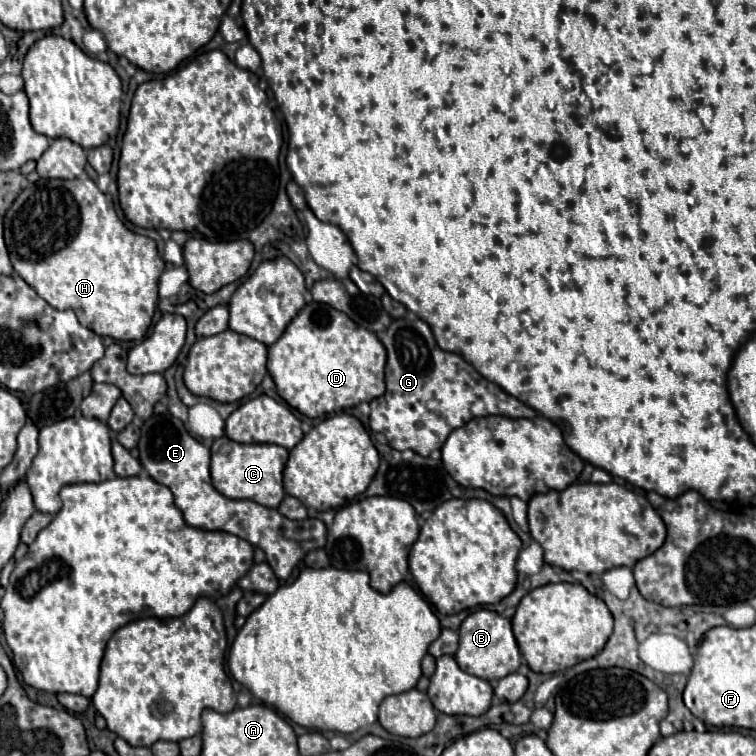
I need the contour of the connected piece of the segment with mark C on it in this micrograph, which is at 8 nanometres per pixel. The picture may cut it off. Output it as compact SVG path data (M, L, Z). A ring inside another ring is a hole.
M220 437L212 443L210 475L212 485L228 499L252 499L264 507L278 507L284 499L282 469L288 459L288 449L268 443L236 443L228 437Z

